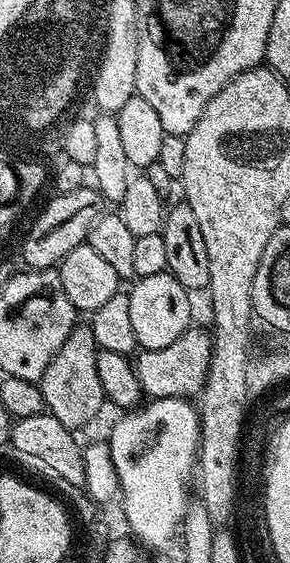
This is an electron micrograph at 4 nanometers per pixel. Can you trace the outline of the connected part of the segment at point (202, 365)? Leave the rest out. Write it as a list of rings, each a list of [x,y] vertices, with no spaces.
[[[198,325],[192,326],[184,335],[177,337],[173,345],[165,345],[165,349],[152,351],[140,350],[134,356],[137,381],[141,385],[148,400],[152,399],[187,399],[191,395],[198,396],[203,384],[207,381],[207,371],[211,368],[211,352],[213,339]]]

